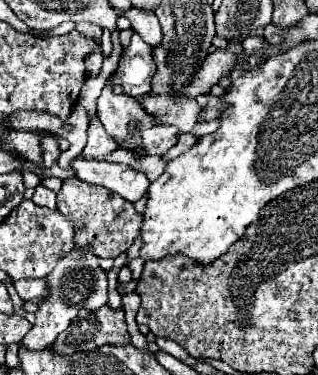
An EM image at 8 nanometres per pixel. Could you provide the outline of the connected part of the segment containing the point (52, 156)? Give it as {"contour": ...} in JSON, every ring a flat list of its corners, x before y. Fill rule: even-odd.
{"contour":[[41,133,43,137,43,167,53,167,61,155,59,141,61,137,55,137,55,133]]}

